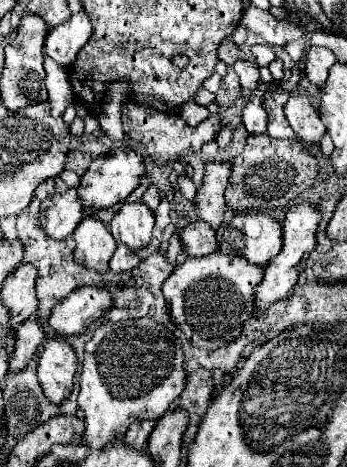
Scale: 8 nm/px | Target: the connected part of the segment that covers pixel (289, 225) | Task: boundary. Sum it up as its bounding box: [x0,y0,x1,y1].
[254,204,320,314]

